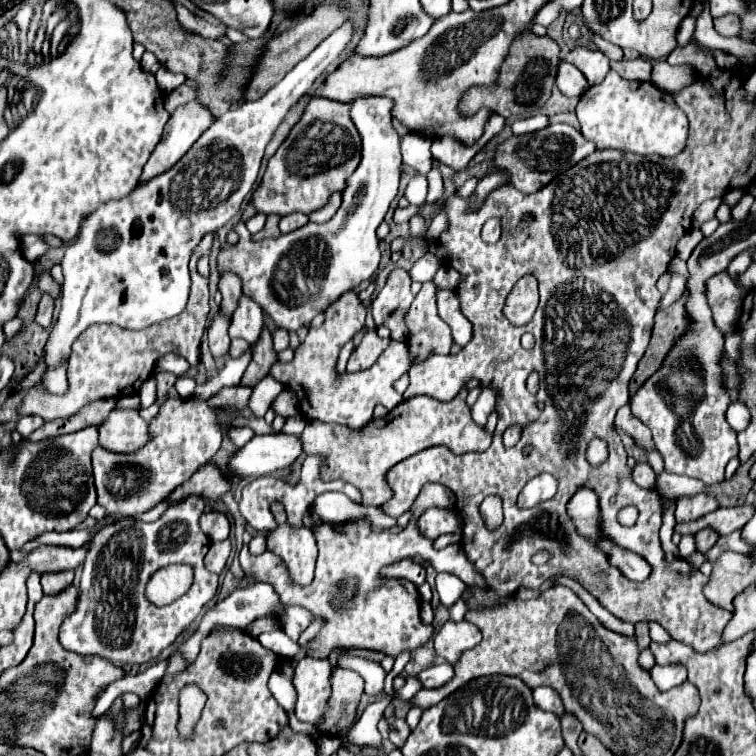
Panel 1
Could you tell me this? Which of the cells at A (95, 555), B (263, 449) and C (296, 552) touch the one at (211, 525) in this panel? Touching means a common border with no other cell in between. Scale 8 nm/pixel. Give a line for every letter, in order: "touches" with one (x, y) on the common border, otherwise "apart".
A: touches (201, 528)
B: apart
C: apart

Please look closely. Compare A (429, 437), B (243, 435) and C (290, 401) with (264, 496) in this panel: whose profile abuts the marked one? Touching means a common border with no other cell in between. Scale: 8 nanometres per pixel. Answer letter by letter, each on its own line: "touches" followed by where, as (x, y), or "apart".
A: touches (328, 480)
B: apart
C: apart

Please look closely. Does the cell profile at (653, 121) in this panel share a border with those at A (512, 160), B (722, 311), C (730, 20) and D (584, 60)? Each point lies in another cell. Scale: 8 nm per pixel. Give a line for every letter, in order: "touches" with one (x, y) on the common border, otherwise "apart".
A: touches (588, 140)
B: apart
C: apart
D: touches (602, 80)

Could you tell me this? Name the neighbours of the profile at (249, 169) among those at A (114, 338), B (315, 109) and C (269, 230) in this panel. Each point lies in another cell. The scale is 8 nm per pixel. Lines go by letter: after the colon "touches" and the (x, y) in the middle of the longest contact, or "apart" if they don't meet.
A: touches (156, 322)
B: touches (251, 191)
C: apart

